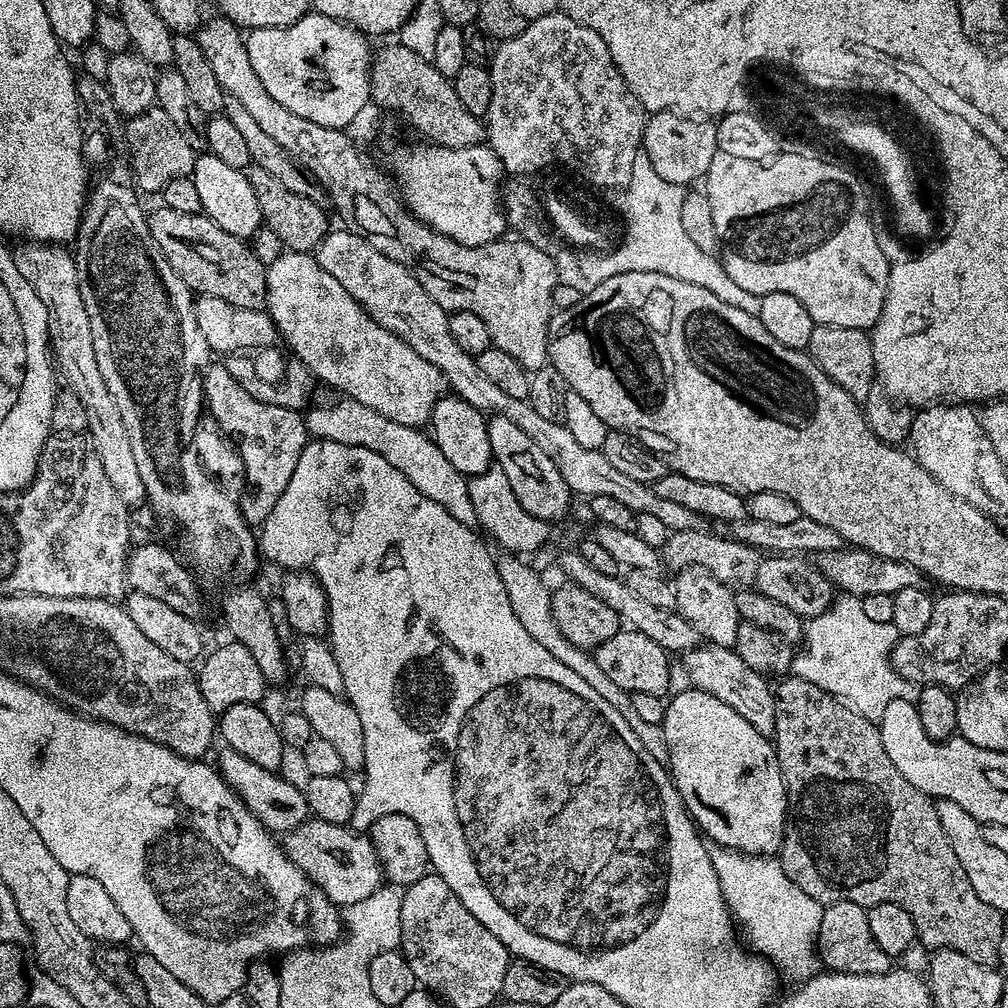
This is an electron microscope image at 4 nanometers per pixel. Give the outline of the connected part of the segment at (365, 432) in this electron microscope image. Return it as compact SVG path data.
M328 395L332 396L307 409L309 437L329 444L362 446L364 451L378 454L398 476L404 477L413 492L419 492L423 499L434 502L455 523L469 526L477 523L474 502L470 500L468 489L469 477L450 466L446 454L438 450L435 440L427 431L402 426L402 422L394 422L394 418L386 418L386 414L378 414L378 410L370 410L370 406L362 406L362 402L351 400L346 395Z

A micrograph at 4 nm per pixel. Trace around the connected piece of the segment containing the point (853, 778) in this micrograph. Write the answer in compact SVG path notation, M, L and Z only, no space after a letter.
M788 674L777 684L772 730L788 795L788 820L778 853L786 878L802 894L810 894L825 906L845 900L870 909L882 902L894 902L914 918L917 941L928 950L958 950L970 962L997 967L1005 917L974 894L974 886L970 886L970 878L966 878L966 870L962 870L962 862L958 862L958 854L954 854L954 846L942 830L933 797L902 778L882 746L879 727L814 682L806 682L806 678Z

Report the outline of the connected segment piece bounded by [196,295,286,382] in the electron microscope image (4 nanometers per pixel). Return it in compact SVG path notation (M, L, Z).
M203 296L196 300L196 317L198 318L198 330L202 330L202 336L206 338L209 349L213 353L223 354L252 354L255 348L264 348L260 356L255 357L256 372L266 382L278 382L284 376L286 359L285 349L272 348L278 344L276 324L267 311L256 309L240 309L238 306L227 304L222 298Z

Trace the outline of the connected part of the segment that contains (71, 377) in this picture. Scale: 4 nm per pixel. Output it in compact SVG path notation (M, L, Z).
M20 242L12 248L14 266L18 266L18 274L30 282L30 286L42 298L42 306L46 306L48 315L48 343L55 367L64 375L67 387L78 394L78 402L86 409L88 419L87 435L92 441L98 458L102 458L102 467L106 469L106 478L110 478L110 486L118 493L118 498L129 506L144 504L146 497L142 486L142 474L138 474L138 462L134 462L134 450L130 446L130 437L126 434L126 425L122 422L122 414L114 403L114 394L106 387L102 373L98 370L98 358L94 354L94 337L90 334L90 317L86 314L86 302L82 302L82 290L78 282L75 255L67 247L58 244L42 244L39 242Z

